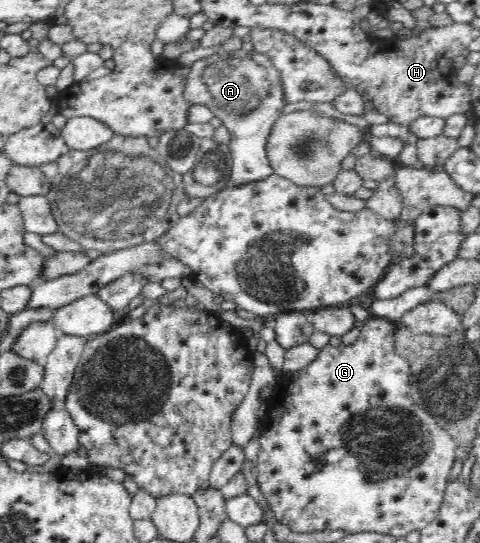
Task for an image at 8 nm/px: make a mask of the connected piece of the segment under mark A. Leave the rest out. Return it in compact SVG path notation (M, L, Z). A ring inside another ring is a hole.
M243 48L213 55L210 59L196 61L190 66L188 83L184 96L192 102L206 104L211 109L215 109L216 115L222 120L222 124L229 129L231 141L228 144L230 155L232 156L232 173L225 187L238 187L238 185L248 185L256 183L274 175L274 168L269 164L267 158L266 142L270 135L274 122L282 115L283 93L281 83L279 83L279 73L274 69L270 59L256 53L254 49L247 51Z

